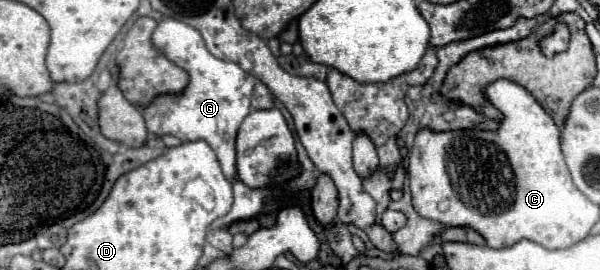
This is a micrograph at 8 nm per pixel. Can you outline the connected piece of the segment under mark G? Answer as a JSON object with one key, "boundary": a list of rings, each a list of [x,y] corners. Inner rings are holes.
{"boundary":[[[162,19],[152,35],[154,47],[158,47],[170,61],[188,71],[190,83],[180,95],[158,97],[148,109],[144,109],[144,119],[148,131],[162,135],[174,135],[180,141],[206,141],[222,167],[228,181],[236,179],[236,133],[244,117],[252,111],[250,99],[256,85],[256,77],[246,73],[240,65],[214,57],[200,35],[198,29],[176,21]]]}

